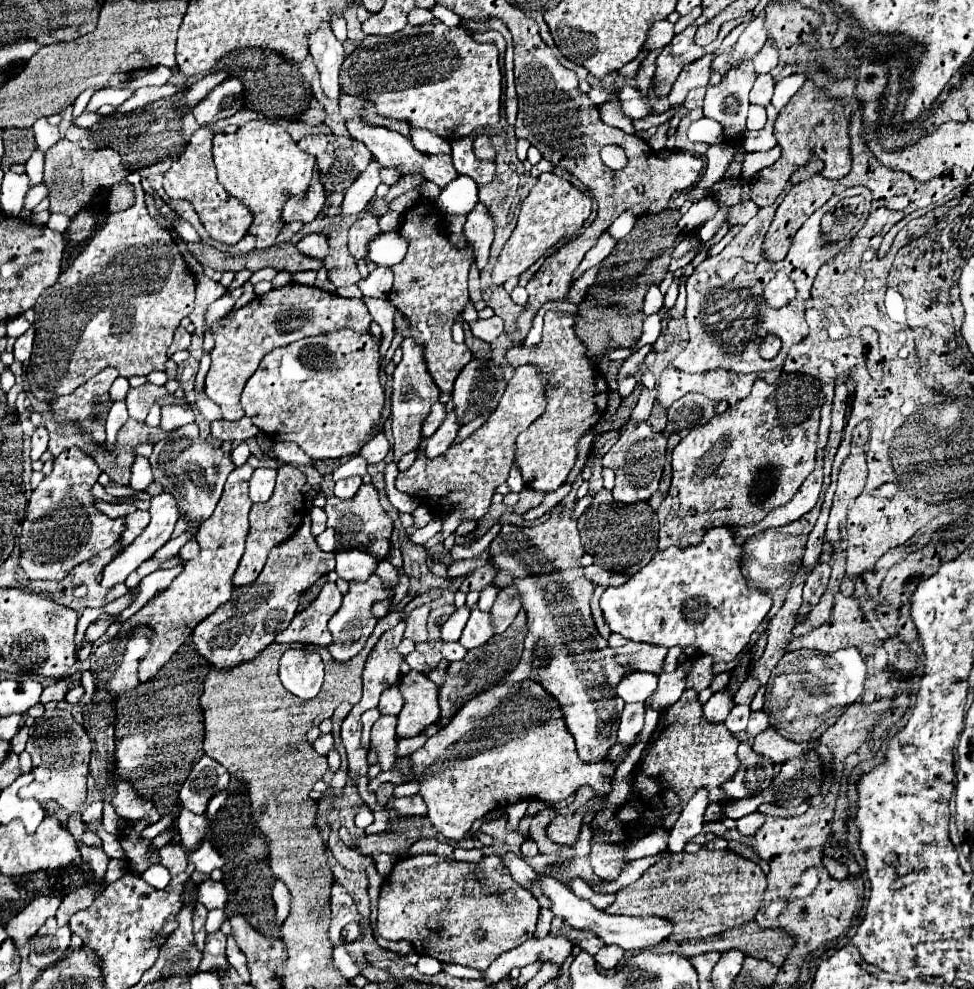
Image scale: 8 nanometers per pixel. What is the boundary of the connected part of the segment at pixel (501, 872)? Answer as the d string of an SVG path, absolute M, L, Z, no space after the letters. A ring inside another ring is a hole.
M423 853L399 859L391 871L405 871L405 903L403 911L397 909L397 913L393 915L393 909L383 909L383 901L379 901L377 931L387 941L411 941L419 955L429 955L443 963L457 963L463 967L485 971L487 965L495 961L495 957L519 947L535 933L535 925L539 919L539 901L533 897L531 891L511 879L507 867L497 855L485 857L479 863L457 863L453 857ZM479 929L487 931L483 939L475 939L475 933Z

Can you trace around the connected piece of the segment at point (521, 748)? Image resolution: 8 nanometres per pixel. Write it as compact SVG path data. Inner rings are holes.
M535 681L499 683L483 691L475 699L467 701L447 727L429 737L423 749L409 757L399 757L397 765L403 767L403 771L413 767L415 781L421 785L419 795L431 811L431 823L445 839L451 841L461 841L469 833L471 825L489 811L505 809L521 799L557 803L573 795L583 785L591 787L595 793L611 793L611 783L603 777L603 763L581 763L575 741L561 717L559 703L551 701L547 691Z

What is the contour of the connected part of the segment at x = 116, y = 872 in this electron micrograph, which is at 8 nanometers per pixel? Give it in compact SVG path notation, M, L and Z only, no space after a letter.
M111 859L104 876L104 885L107 886L109 883L118 880L126 871L127 866L122 860Z

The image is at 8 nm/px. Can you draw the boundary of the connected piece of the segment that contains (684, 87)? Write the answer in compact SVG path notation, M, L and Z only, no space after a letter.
M713 53L709 55L703 55L701 59L689 63L681 75L677 77L671 93L667 95L669 103L675 105L675 103L683 103L687 93L691 91L691 87L707 87L709 85L709 79L711 79L711 61L715 59Z

